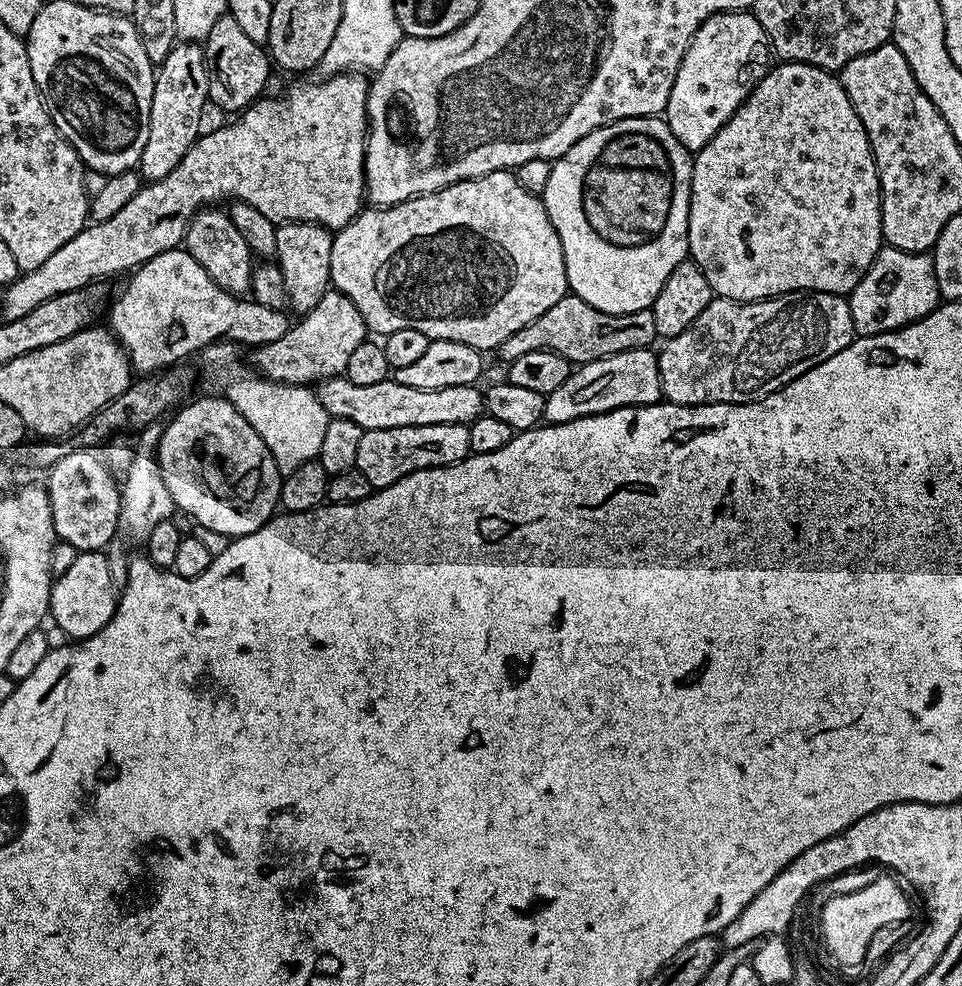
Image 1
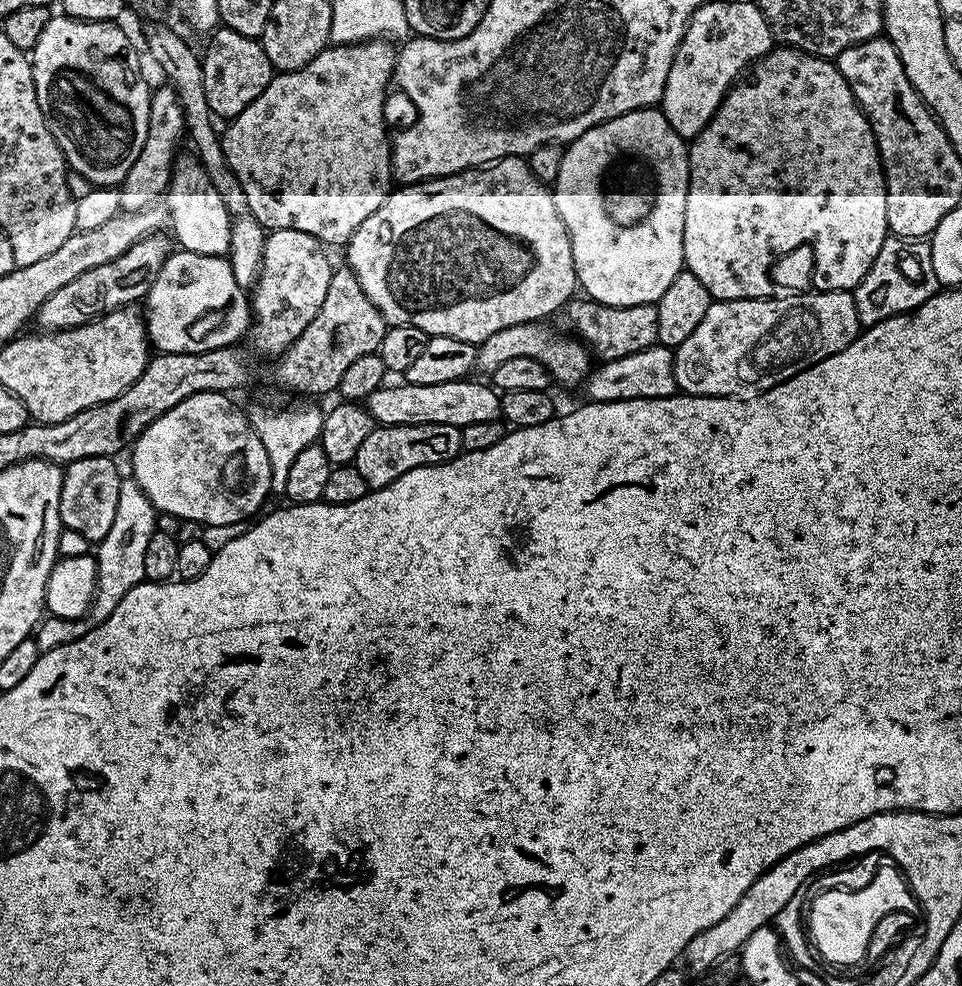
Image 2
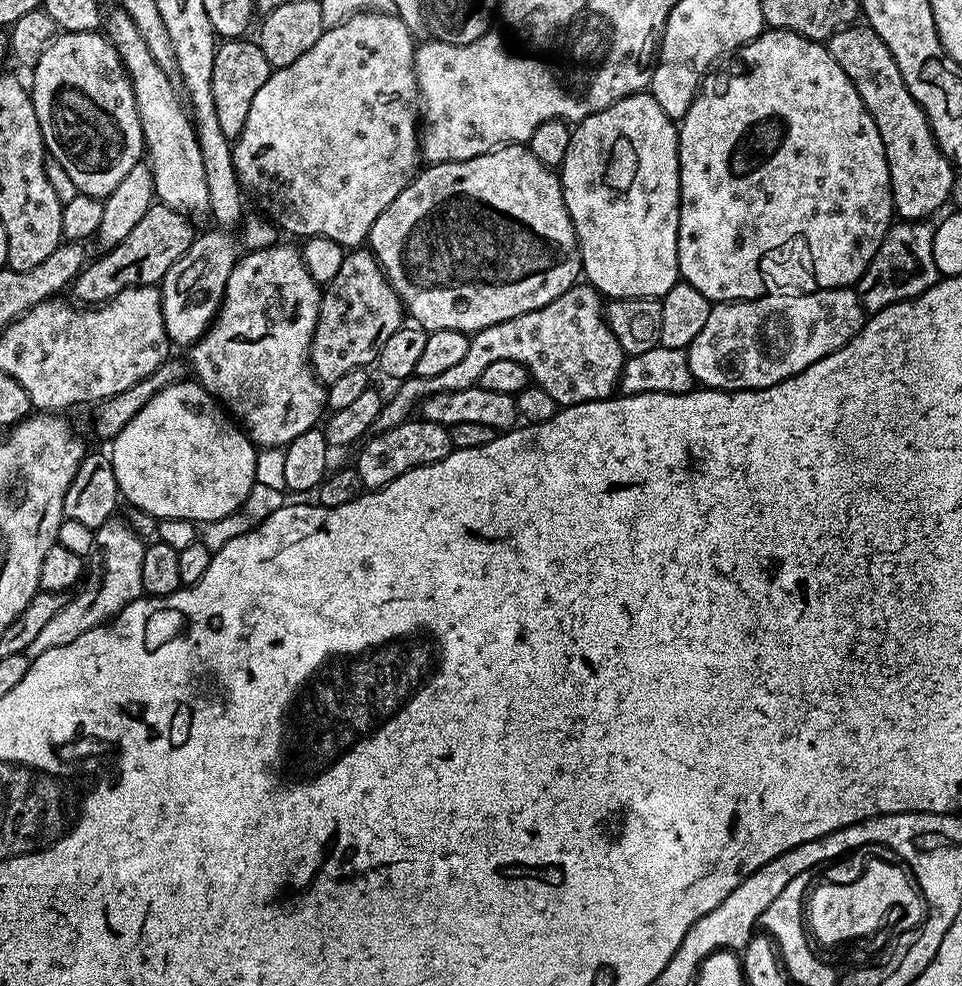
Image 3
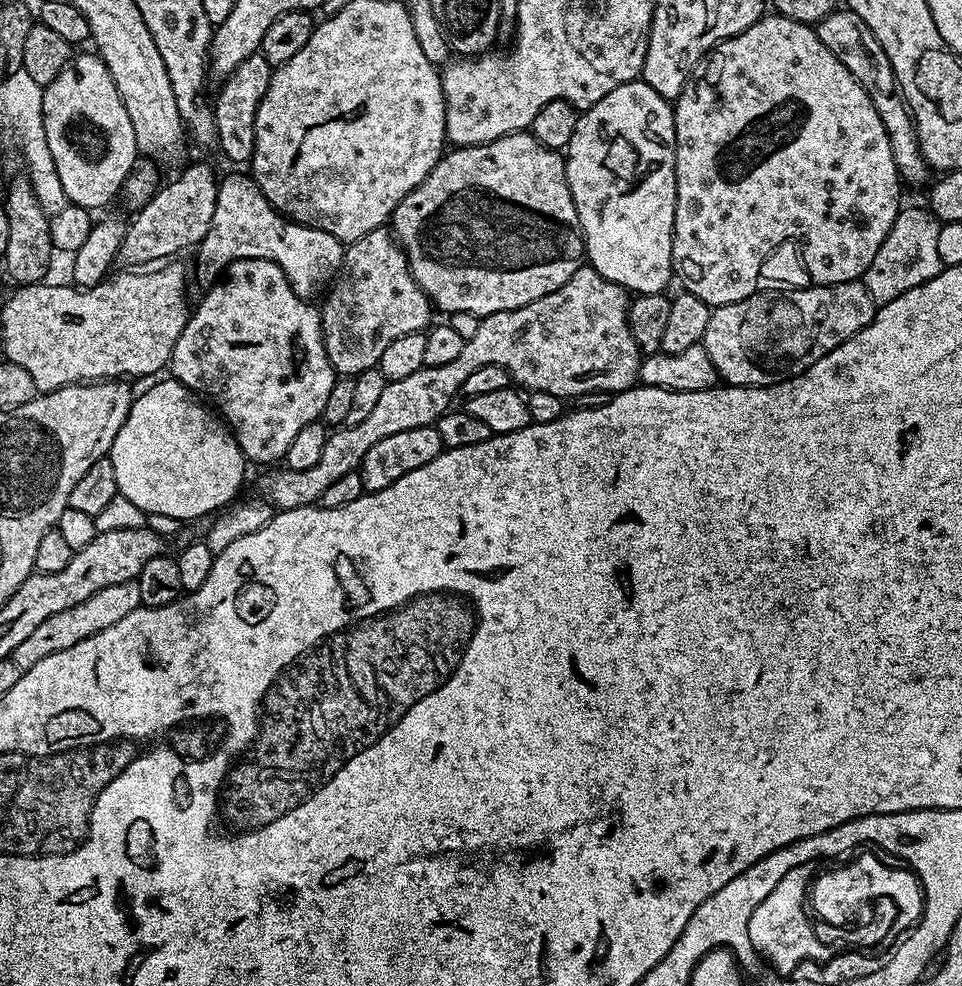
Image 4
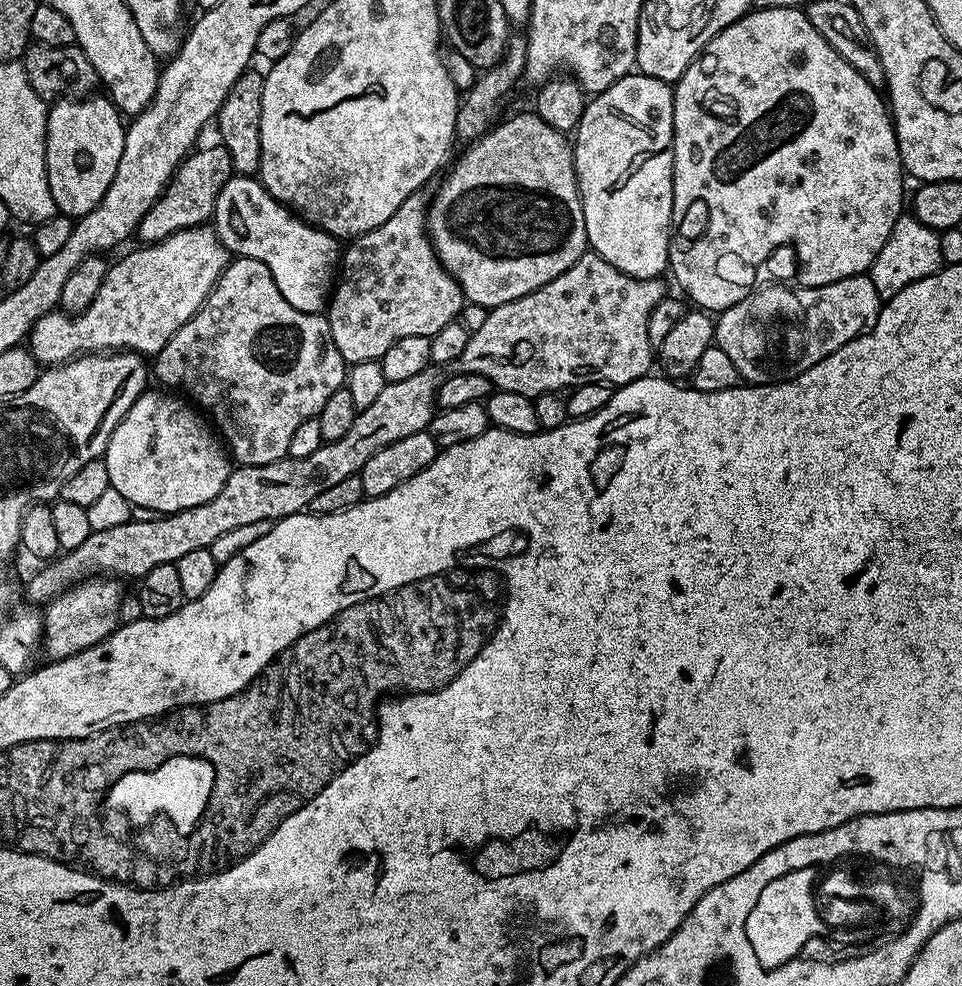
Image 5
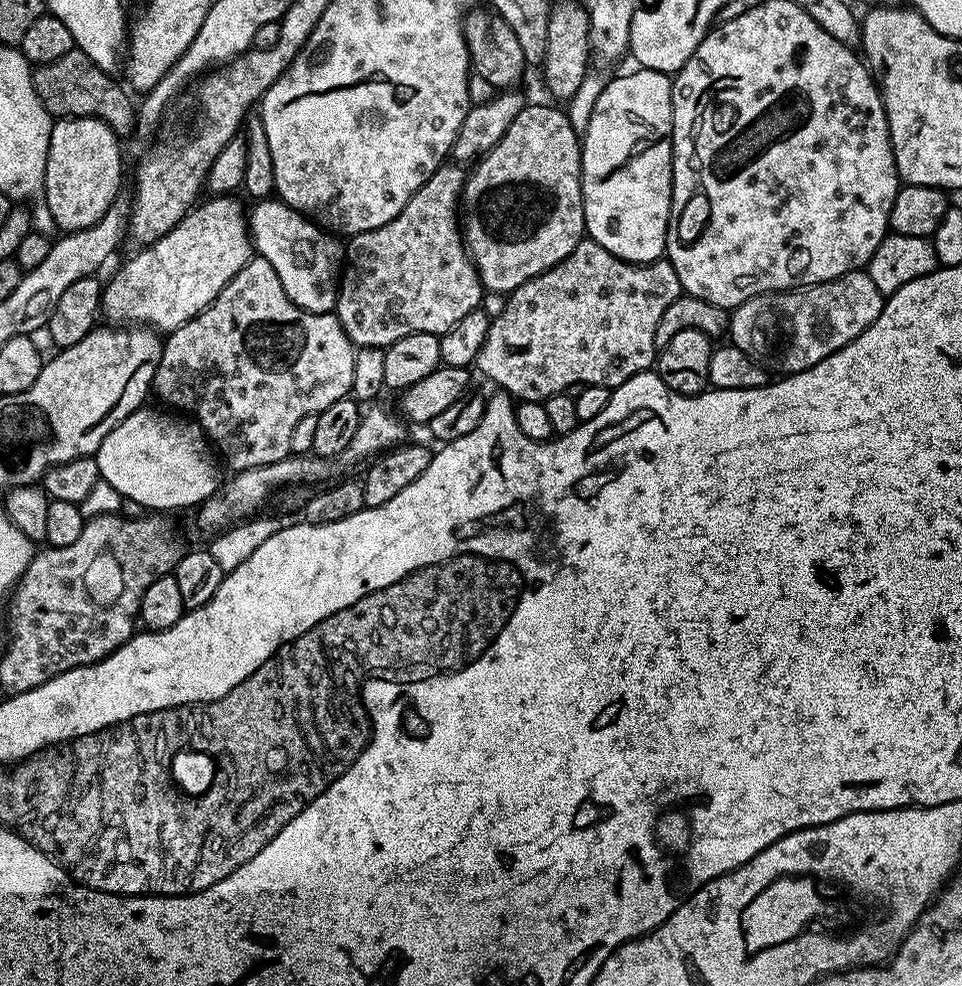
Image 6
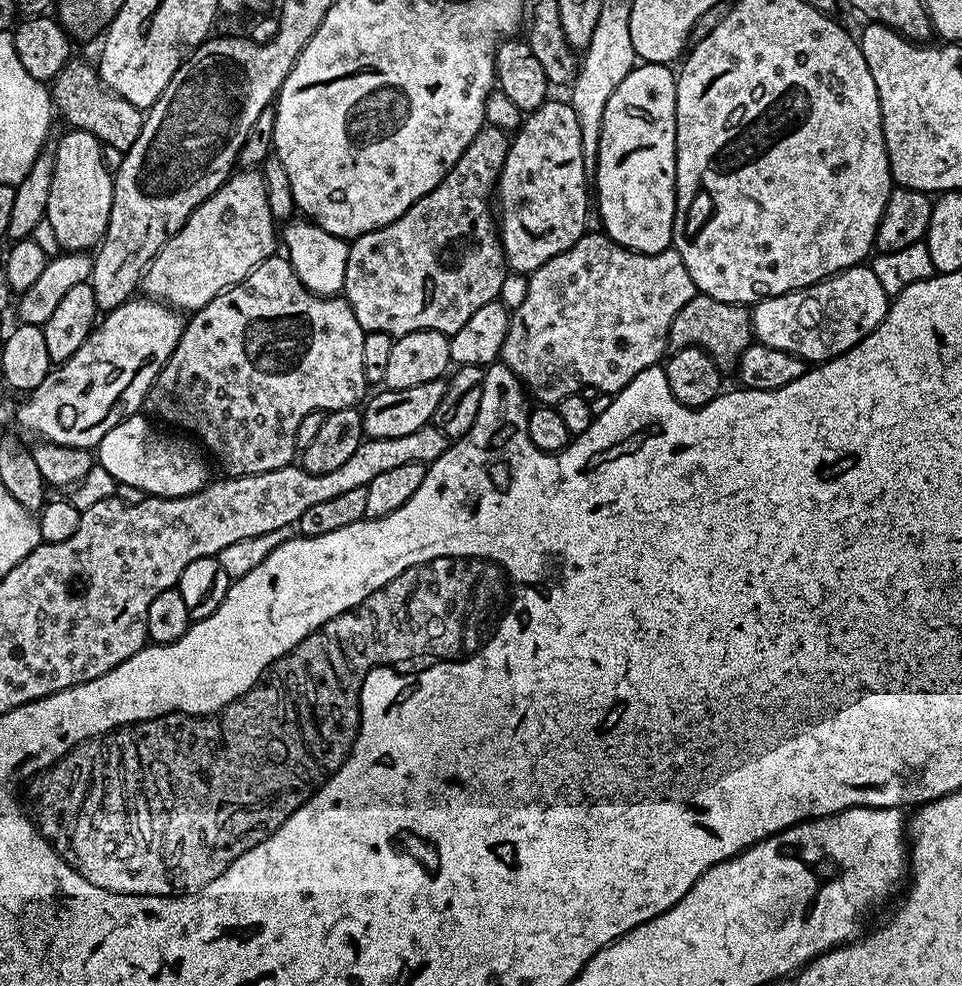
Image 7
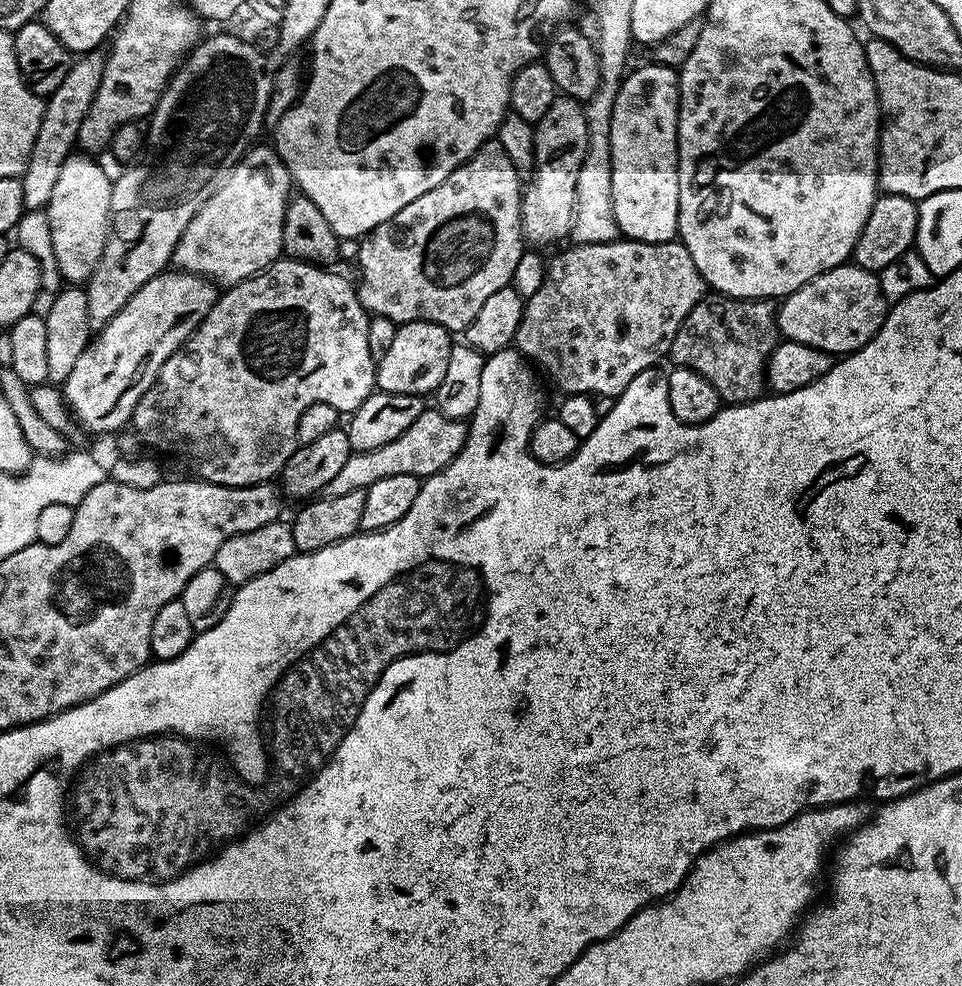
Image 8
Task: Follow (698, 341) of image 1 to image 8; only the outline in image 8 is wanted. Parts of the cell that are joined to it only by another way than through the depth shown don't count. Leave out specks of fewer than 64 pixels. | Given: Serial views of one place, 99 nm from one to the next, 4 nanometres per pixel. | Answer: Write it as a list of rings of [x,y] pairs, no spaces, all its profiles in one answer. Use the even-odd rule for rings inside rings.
[[[854,262],[840,264],[779,301],[776,327],[785,340],[809,344],[823,352],[857,352],[882,326],[888,317],[890,302],[882,294],[880,277]]]

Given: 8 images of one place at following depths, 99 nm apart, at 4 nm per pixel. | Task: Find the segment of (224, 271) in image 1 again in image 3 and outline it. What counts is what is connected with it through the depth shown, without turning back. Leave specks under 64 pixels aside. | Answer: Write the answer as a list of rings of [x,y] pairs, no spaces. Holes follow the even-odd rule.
[[[123,10],[115,11],[107,13],[106,35],[109,42],[118,50],[120,60],[124,63],[124,69],[132,80],[132,89],[136,95],[136,105],[144,131],[146,160],[154,174],[156,200],[161,204],[170,206],[175,212],[185,214],[193,214],[192,212],[207,213],[210,208],[208,205],[210,190],[206,184],[206,166],[202,164],[202,150],[196,137],[196,126],[191,115],[186,111],[185,101],[182,99],[178,88],[178,93],[176,93],[176,88],[172,85],[173,77],[164,72],[162,66],[158,66],[158,62],[154,62],[154,54],[150,54],[142,34],[138,34],[138,26],[134,26],[134,22],[128,17],[127,12]]]

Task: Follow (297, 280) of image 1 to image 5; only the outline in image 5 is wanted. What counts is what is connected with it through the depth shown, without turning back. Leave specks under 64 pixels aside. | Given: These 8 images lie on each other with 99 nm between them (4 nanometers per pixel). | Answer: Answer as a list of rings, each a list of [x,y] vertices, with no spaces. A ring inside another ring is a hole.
[[[236,256],[229,263],[224,273],[218,278],[218,282],[212,287],[212,292],[209,294],[204,307],[198,309],[169,338],[163,350],[156,353],[154,363],[156,363],[156,368],[154,364],[155,379],[157,376],[164,383],[161,385],[167,386],[172,390],[179,390],[193,405],[199,406],[207,413],[217,433],[222,437],[231,459],[240,466],[246,464],[269,464],[275,460],[285,459],[288,456],[290,438],[294,435],[294,430],[298,430],[298,426],[302,426],[302,422],[319,416],[322,406],[326,406],[326,398],[330,398],[330,394],[337,392],[346,380],[346,365],[342,354],[338,354],[338,350],[332,345],[332,335],[328,333],[327,319],[315,312],[294,310],[294,306],[290,306],[290,302],[286,302],[286,298],[282,298],[282,294],[276,285],[276,277],[270,274],[268,267],[254,258],[246,258],[245,256]]]

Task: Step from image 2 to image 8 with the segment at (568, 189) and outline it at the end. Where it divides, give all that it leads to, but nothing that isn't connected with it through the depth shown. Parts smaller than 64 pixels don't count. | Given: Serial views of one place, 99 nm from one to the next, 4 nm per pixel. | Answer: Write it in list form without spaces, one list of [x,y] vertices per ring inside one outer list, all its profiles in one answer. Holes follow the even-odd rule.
[[[653,62],[646,63],[645,68],[637,72],[629,71],[614,102],[614,118],[610,122],[610,158],[612,159],[612,173],[610,174],[610,190],[614,194],[614,218],[620,227],[620,236],[638,242],[670,242],[678,236],[678,166],[676,161],[676,127],[680,121],[680,78],[675,68],[668,68]]]

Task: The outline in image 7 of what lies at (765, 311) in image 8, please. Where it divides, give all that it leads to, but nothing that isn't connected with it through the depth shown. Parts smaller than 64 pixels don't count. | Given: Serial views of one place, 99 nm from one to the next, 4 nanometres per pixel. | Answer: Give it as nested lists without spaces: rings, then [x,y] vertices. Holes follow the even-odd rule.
[[[699,294],[690,302],[686,302],[682,310],[678,310],[668,331],[669,349],[701,348],[720,366],[735,365],[742,350],[746,350],[753,340],[752,317],[745,305],[718,302],[714,298]]]

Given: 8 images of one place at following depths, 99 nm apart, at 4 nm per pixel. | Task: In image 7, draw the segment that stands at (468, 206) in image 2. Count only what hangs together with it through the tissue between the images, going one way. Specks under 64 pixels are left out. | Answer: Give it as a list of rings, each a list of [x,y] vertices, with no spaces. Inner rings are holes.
[[[549,98],[544,101],[542,106],[538,106],[538,110],[525,115],[524,123],[521,124],[520,129],[511,137],[508,153],[506,154],[506,162],[500,171],[500,179],[496,181],[494,196],[497,201],[500,199],[500,212],[498,208],[498,235],[500,245],[504,247],[504,263],[513,273],[531,274],[534,270],[538,270],[538,266],[550,262],[550,258],[554,258],[566,251],[570,246],[574,246],[574,242],[578,242],[578,238],[585,235],[586,229],[589,227],[587,224],[588,208],[590,212],[590,176],[584,167],[584,159],[582,158],[582,129],[578,127],[578,114],[574,114],[571,103],[567,99],[555,100],[555,98]]]

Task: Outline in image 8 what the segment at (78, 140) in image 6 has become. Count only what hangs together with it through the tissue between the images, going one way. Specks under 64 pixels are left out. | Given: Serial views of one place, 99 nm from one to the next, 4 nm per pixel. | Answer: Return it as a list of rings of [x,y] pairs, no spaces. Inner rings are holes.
[[[88,154],[69,156],[58,174],[58,182],[50,194],[46,211],[50,222],[50,238],[54,241],[54,258],[58,262],[61,277],[69,285],[80,286],[87,282],[98,266],[98,258],[102,258],[112,214],[112,182],[106,178],[106,174],[102,174],[102,166],[98,166]]]

